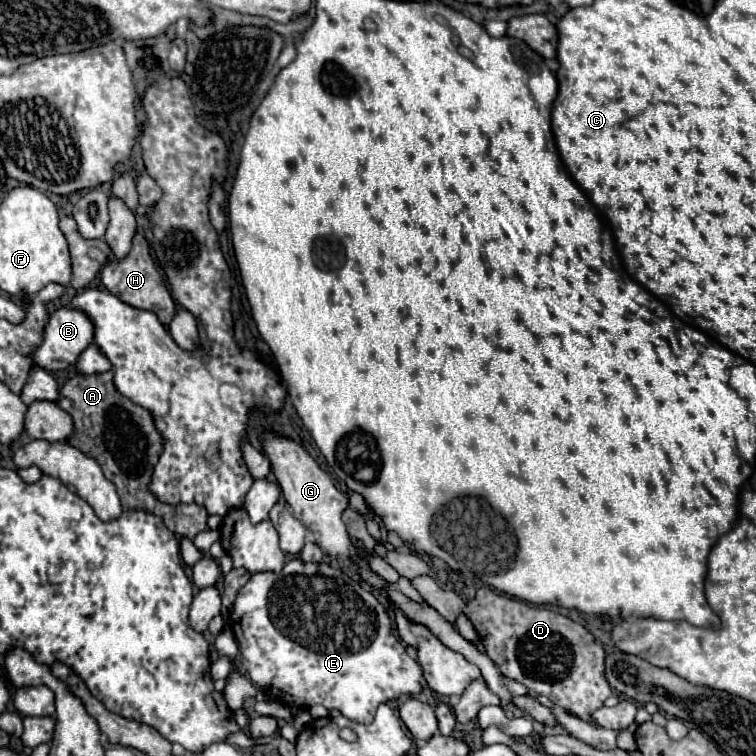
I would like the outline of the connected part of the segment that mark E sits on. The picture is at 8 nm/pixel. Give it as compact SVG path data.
M292 558L278 574L252 574L236 596L230 620L240 650L240 662L250 680L262 688L268 698L286 706L310 708L322 704L354 722L370 724L380 704L406 694L420 694L424 688L424 670L408 656L402 640L396 636L386 606L358 580L326 562L314 564Z

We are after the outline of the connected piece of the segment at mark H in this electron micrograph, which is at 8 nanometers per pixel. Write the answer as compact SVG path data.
M136 232L134 240L132 240L132 250L126 258L122 260L116 260L112 258L104 268L102 268L102 274L100 274L100 280L102 284L106 286L106 290L110 290L114 296L118 296L122 302L134 306L134 308L142 308L142 310L150 310L150 312L156 312L158 320L168 326L176 314L176 306L174 306L174 300L164 284L164 278L160 276L154 260L150 262L150 246L148 242L144 240L142 234Z

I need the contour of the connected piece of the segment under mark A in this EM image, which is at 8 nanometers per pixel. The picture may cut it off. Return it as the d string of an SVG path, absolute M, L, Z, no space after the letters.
M112 372L94 376L74 376L62 386L60 398L64 400L64 410L72 416L74 422L74 432L66 442L100 464L104 476L114 482L124 510L138 508L154 512L156 516L162 516L164 524L174 534L190 540L194 540L196 534L206 530L208 514L202 506L198 504L172 506L160 502L150 492L150 478L154 466L158 464L158 458L164 452L164 440L158 428L154 426L152 412L134 404L114 388Z

